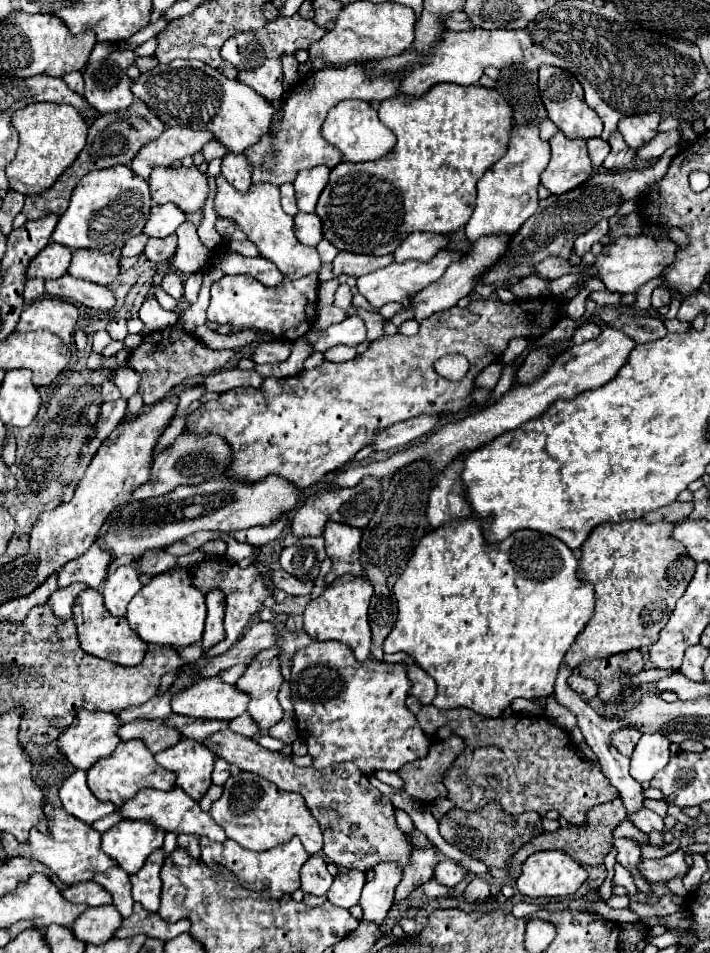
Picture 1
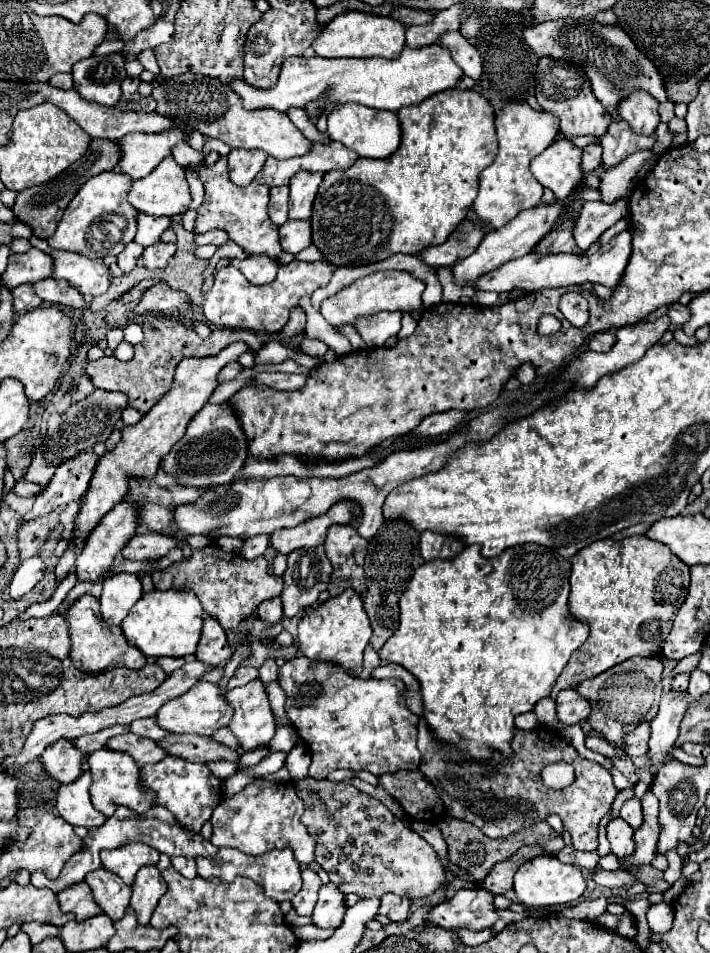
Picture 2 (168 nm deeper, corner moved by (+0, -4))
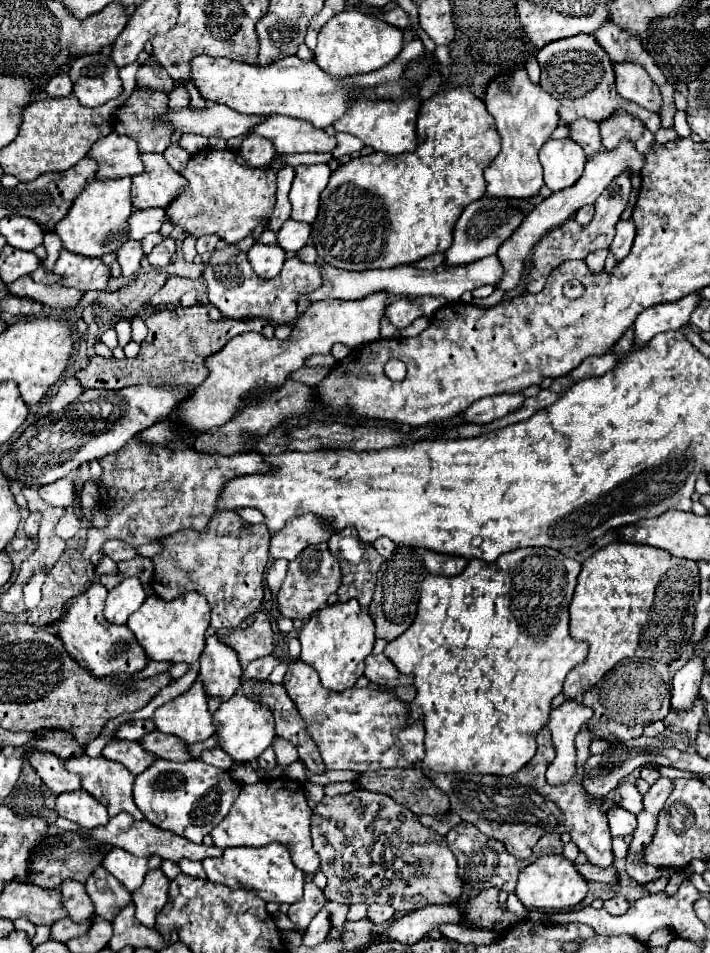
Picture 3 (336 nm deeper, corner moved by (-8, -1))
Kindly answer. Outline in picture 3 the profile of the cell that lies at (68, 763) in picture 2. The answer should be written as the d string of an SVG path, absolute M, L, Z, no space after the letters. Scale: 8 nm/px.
M34 751L30 755L30 763L40 775L40 779L44 779L46 787L54 791L56 795L64 791L80 789L80 775L68 773L66 759L60 759L58 755L48 753L48 751Z

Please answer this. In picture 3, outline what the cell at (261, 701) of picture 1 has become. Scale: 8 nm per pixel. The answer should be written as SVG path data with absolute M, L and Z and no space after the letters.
M234 695L228 701L224 701L216 711L214 711L214 719L216 719L216 733L220 737L220 745L224 751L228 751L236 761L252 761L256 757L260 757L260 753L264 749L268 749L274 739L276 739L276 731L274 731L274 719L272 719L272 709L266 707L260 701L254 701L246 695Z

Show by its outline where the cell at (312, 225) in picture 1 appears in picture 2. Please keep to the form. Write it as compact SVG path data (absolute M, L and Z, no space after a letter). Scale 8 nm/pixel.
M288 220L278 230L280 230L280 244L284 252L298 254L312 244L308 220Z

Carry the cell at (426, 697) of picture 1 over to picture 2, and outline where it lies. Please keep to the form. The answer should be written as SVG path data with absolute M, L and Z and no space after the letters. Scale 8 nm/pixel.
M382 664L376 670L372 670L370 676L372 678L398 678L398 680L402 680L406 684L408 690L416 690L416 692L420 690L420 684L416 682L416 678L398 664Z

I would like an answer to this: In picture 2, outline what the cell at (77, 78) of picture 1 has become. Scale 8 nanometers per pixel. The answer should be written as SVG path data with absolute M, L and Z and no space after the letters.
M54 74L50 80L48 80L50 86L54 88L72 88L74 86L74 80L72 80L72 74Z

